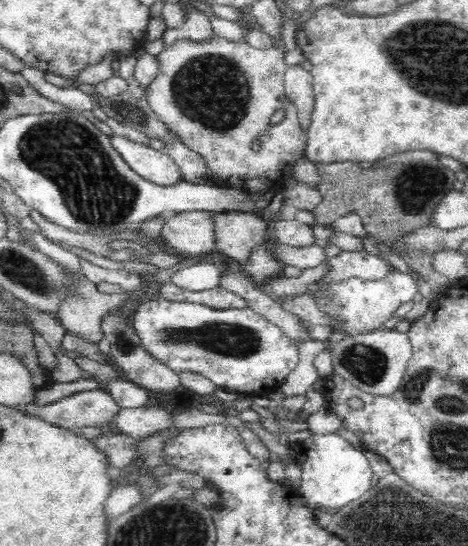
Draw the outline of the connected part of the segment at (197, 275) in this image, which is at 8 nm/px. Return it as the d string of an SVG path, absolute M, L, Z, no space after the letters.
M223 258L220 263L201 262L188 264L183 268L175 268L171 272L170 282L186 291L205 291L218 286L223 272L231 264Z

